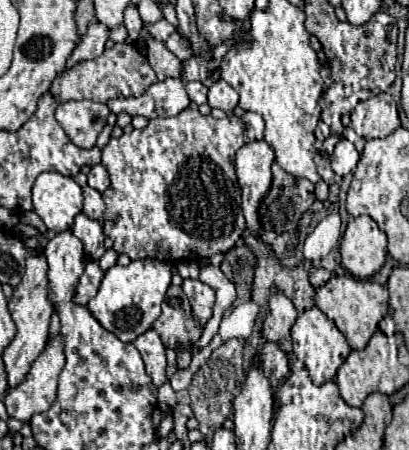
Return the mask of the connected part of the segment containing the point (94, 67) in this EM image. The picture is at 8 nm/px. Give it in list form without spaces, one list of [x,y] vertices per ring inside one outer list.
[[[116,43],[114,47],[106,49],[100,57],[80,61],[72,69],[64,69],[50,85],[52,97],[62,105],[62,101],[74,101],[74,99],[90,99],[98,103],[106,103],[114,97],[138,97],[142,95],[150,85],[154,85],[156,73],[150,67],[146,55],[140,51],[134,43]]]

